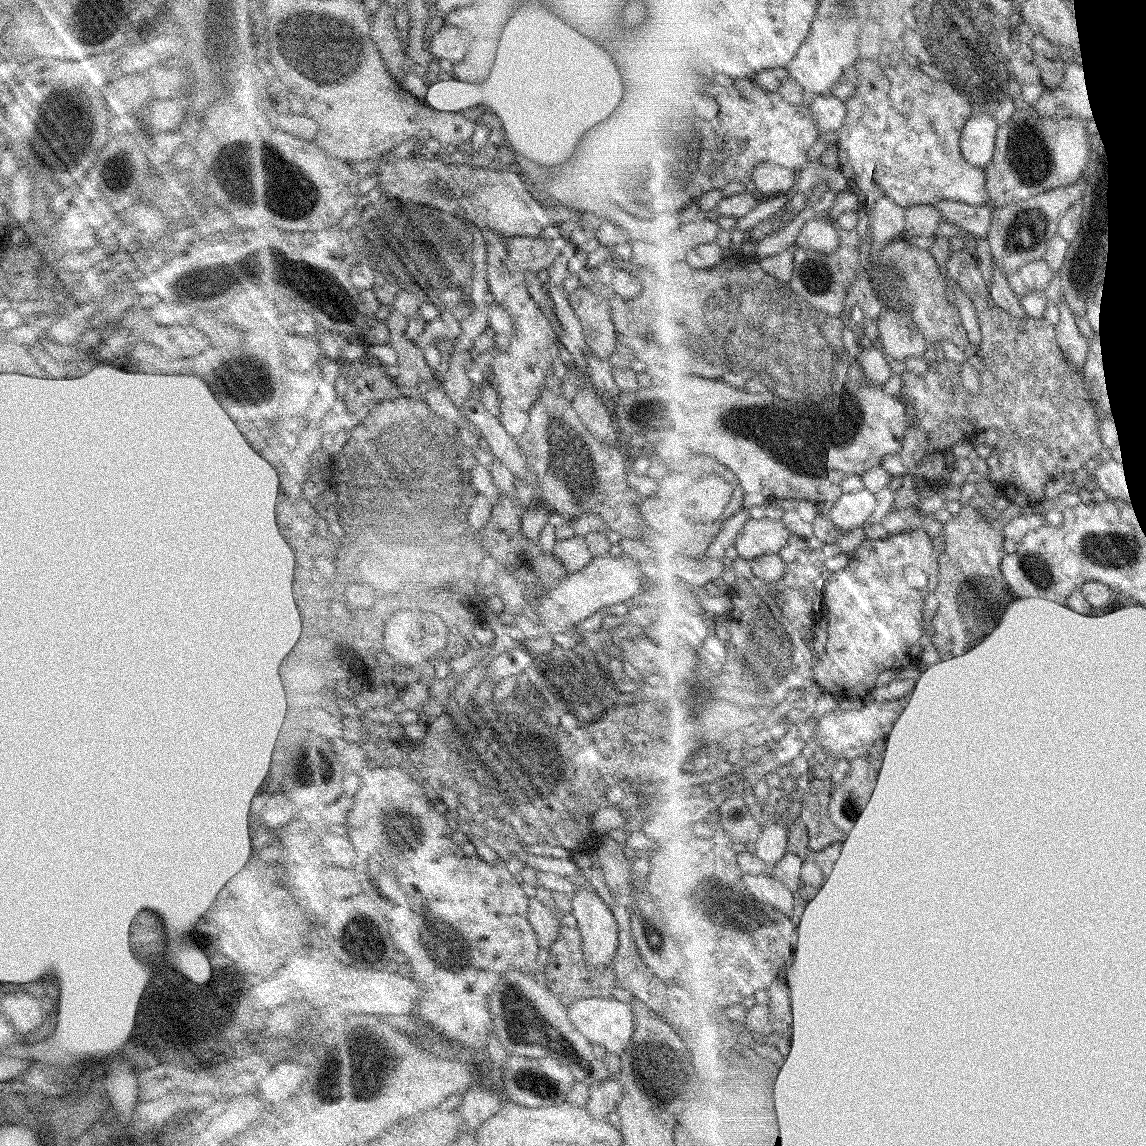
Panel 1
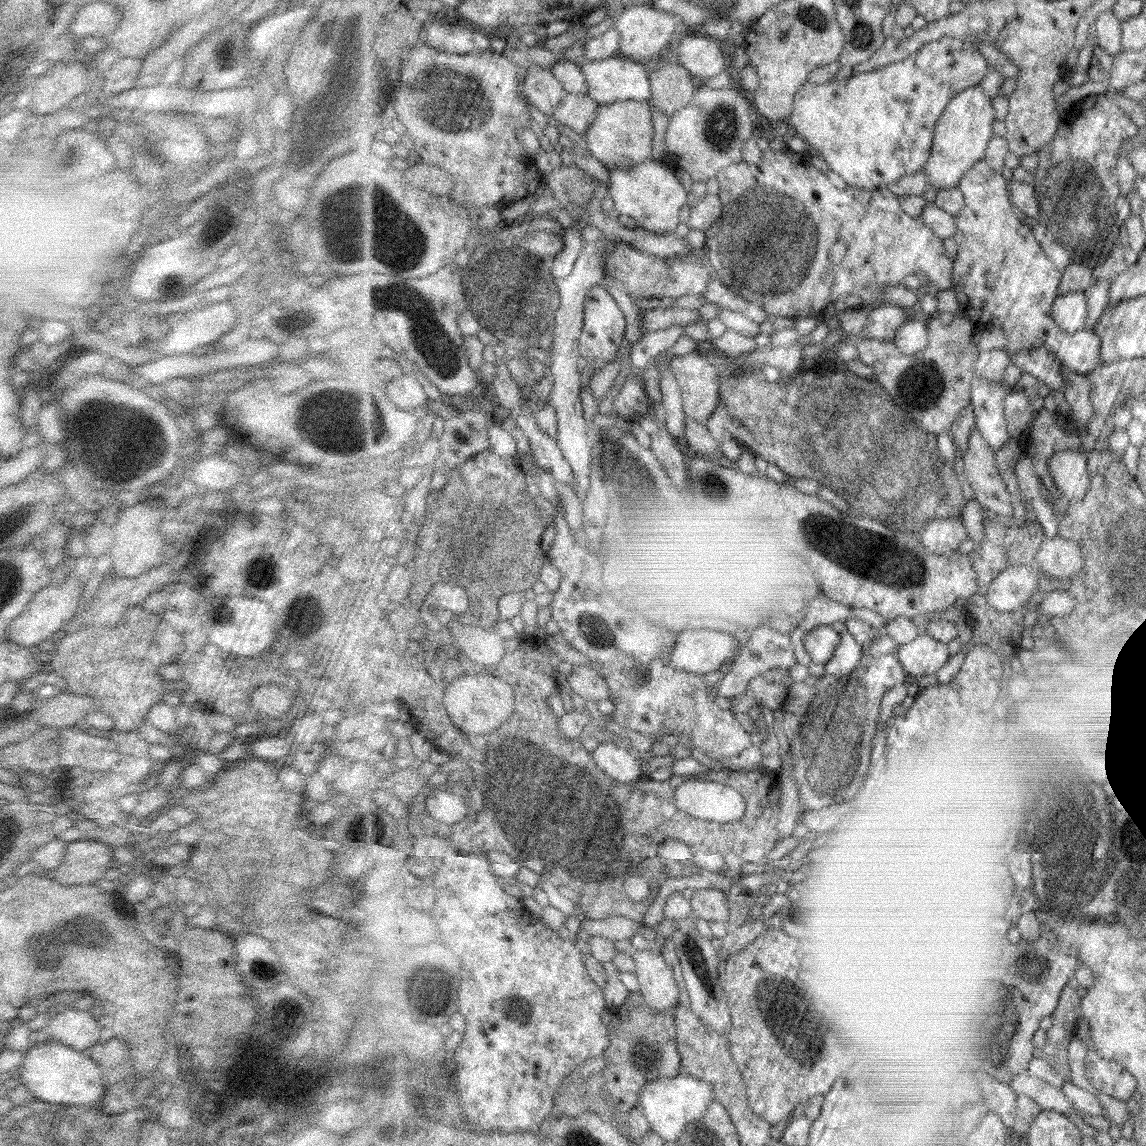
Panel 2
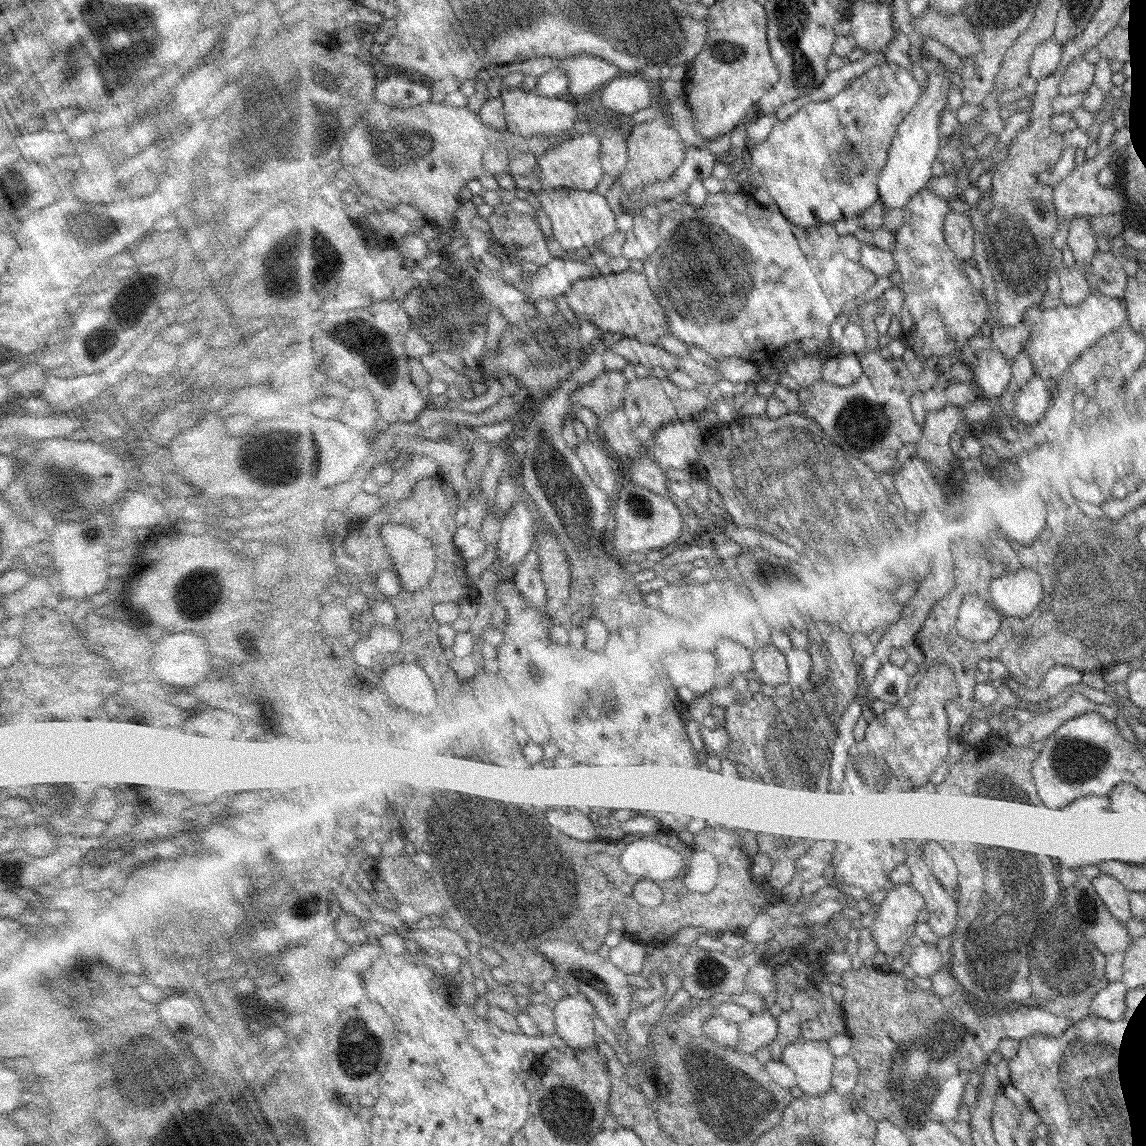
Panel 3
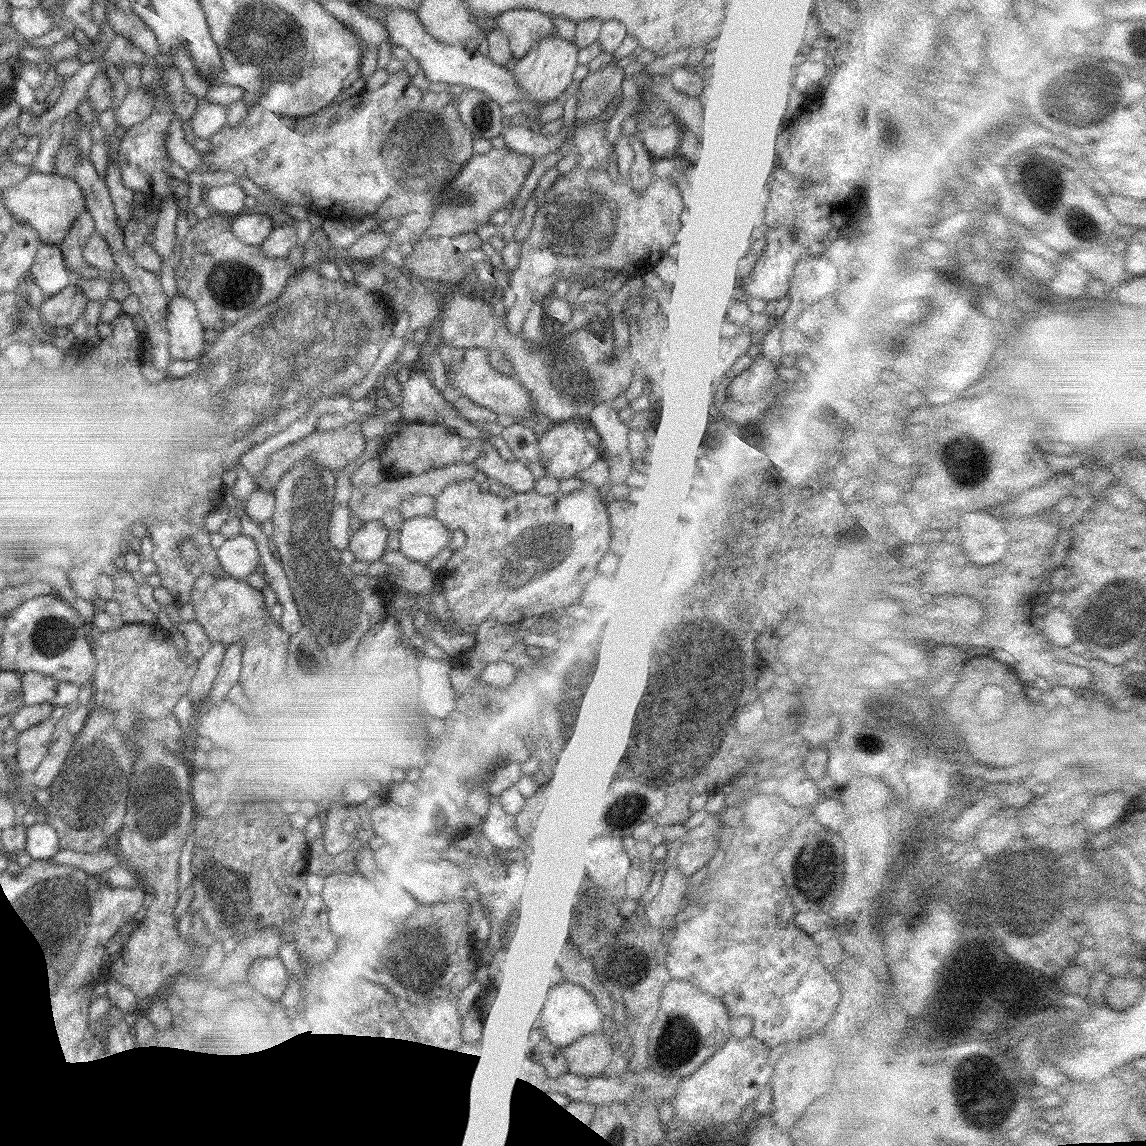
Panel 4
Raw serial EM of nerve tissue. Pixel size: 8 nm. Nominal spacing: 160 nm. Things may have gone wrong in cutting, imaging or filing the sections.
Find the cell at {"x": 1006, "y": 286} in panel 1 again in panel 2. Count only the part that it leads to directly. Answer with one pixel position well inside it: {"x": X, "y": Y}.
{"x": 1078, "y": 388}

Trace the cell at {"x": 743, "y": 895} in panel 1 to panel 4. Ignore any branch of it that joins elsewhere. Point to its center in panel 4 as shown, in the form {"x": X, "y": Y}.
{"x": 433, "y": 956}

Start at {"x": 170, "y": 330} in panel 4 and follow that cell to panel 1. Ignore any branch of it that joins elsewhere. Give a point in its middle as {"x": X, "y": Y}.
{"x": 899, "y": 336}

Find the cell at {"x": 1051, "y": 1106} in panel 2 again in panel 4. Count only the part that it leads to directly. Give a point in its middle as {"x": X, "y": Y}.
{"x": 263, "y": 944}

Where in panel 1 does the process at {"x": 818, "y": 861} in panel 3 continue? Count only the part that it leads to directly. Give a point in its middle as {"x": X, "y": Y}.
{"x": 720, "y": 717}

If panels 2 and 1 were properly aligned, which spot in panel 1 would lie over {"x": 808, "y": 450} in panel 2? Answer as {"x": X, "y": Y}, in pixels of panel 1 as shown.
{"x": 717, "y": 346}

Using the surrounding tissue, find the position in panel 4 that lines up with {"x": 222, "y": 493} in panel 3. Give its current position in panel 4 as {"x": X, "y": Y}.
{"x": 943, "y": 371}

